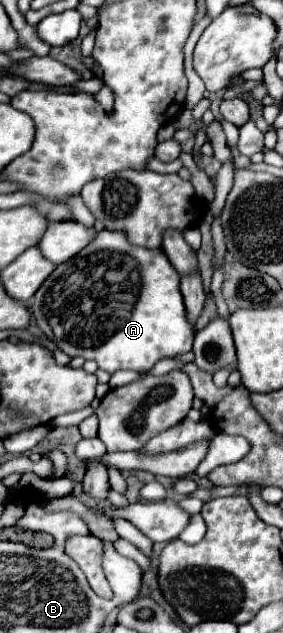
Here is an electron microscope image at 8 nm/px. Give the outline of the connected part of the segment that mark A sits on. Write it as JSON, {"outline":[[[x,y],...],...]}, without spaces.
{"outline":[[[99,231],[95,239],[73,259],[61,263],[33,295],[31,313],[39,329],[55,341],[69,357],[93,359],[99,369],[115,373],[119,369],[149,371],[159,359],[191,351],[195,331],[185,319],[185,305],[179,291],[179,275],[163,251],[131,245],[123,233]]]}

